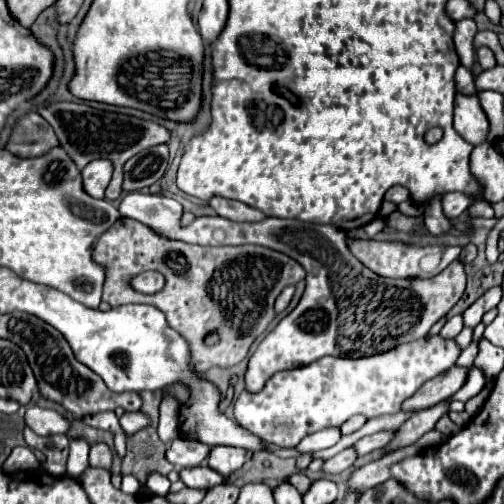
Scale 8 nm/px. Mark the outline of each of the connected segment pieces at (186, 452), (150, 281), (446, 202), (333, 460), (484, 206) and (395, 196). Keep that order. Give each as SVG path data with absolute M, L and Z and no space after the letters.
M174 439L166 451L166 459L176 467L196 467L206 461L210 447L200 441L186 441L186 439Z
M152 271L134 275L130 281L132 281L132 283L130 283L132 289L136 289L136 291L140 291L140 293L156 293L156 291L160 291L160 287L164 285L164 277L162 277L160 273L152 273Z
M446 193L442 199L444 210L466 210L470 207L472 199L464 193Z
M346 447L346 449L342 449L338 455L330 457L330 459L324 463L322 471L324 471L324 473L332 473L332 475L334 475L334 473L342 473L342 471L346 471L348 467L352 467L356 459L358 459L356 449L354 449L354 447Z
M476 197L474 205L470 207L470 215L472 215L472 217L480 215L480 217L490 219L490 217L494 217L494 211L492 211L492 207L490 207L488 203L484 203L480 197Z
M392 187L386 191L386 201L392 201L392 203L402 203L402 201L408 201L410 199L410 191L406 187Z

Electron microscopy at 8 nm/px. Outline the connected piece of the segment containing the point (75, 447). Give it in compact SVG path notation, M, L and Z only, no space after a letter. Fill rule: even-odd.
M72 439L70 441L70 457L68 457L68 475L70 477L80 477L88 469L88 449L90 445L82 439Z

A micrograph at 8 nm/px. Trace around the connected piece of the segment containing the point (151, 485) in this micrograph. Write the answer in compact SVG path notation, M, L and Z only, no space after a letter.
M152 473L146 481L146 487L154 493L154 495L166 495L170 491L171 482L164 477L164 475L158 475L158 473Z

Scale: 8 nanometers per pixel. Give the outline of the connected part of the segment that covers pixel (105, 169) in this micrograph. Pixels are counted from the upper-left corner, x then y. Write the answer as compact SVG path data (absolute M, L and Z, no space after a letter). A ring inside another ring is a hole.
M96 159L82 169L84 191L96 199L104 199L104 191L110 179L112 179L112 163L108 163L106 159Z

